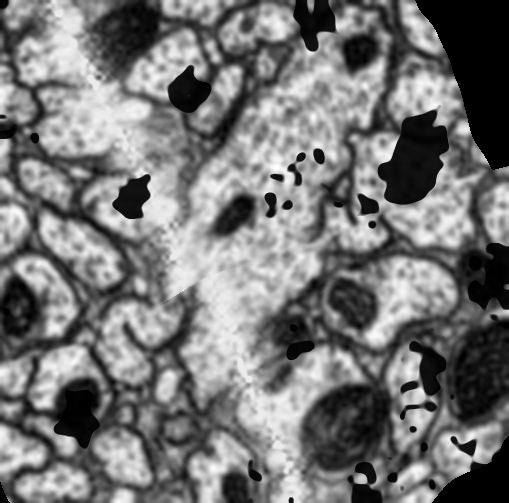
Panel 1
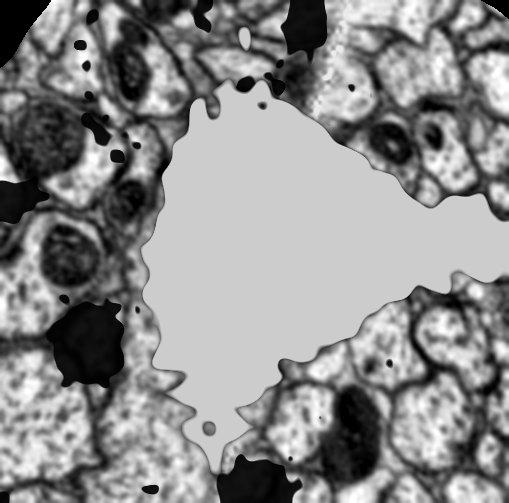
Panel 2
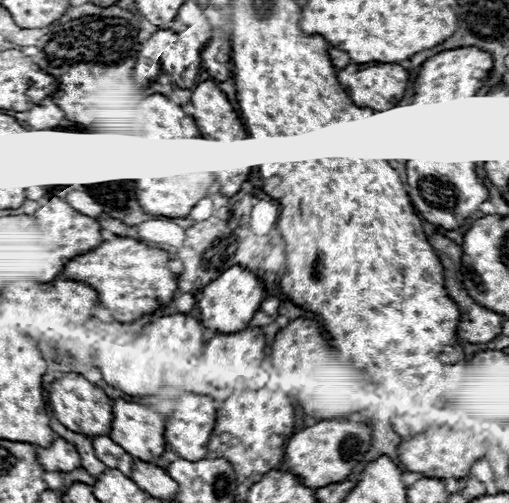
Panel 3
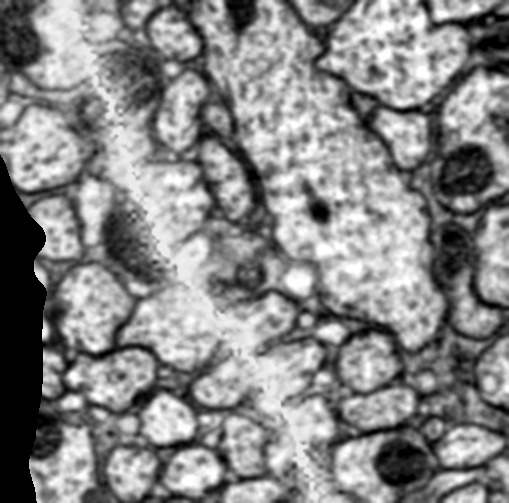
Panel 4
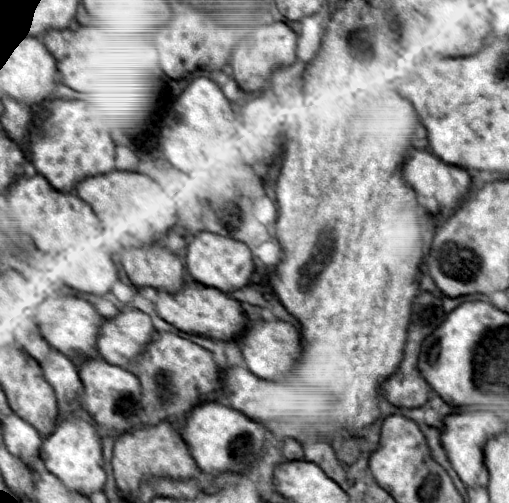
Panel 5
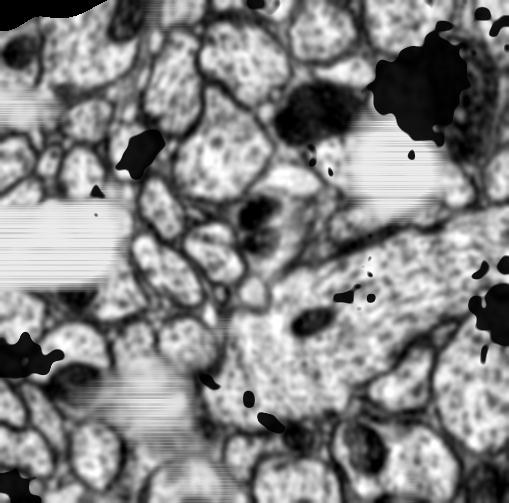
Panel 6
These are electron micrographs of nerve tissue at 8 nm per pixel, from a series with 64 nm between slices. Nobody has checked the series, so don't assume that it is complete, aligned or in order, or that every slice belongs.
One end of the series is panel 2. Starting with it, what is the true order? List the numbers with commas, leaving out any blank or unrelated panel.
2, 4, 6, 1, 5, 3

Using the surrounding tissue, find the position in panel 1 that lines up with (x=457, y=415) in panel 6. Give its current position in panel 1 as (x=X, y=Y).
(x=422, y=234)

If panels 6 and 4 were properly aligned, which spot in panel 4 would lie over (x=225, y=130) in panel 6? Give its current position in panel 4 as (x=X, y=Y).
(x=152, y=323)

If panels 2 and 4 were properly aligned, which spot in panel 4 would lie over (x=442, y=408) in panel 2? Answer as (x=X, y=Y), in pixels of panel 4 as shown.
(x=95, y=327)

